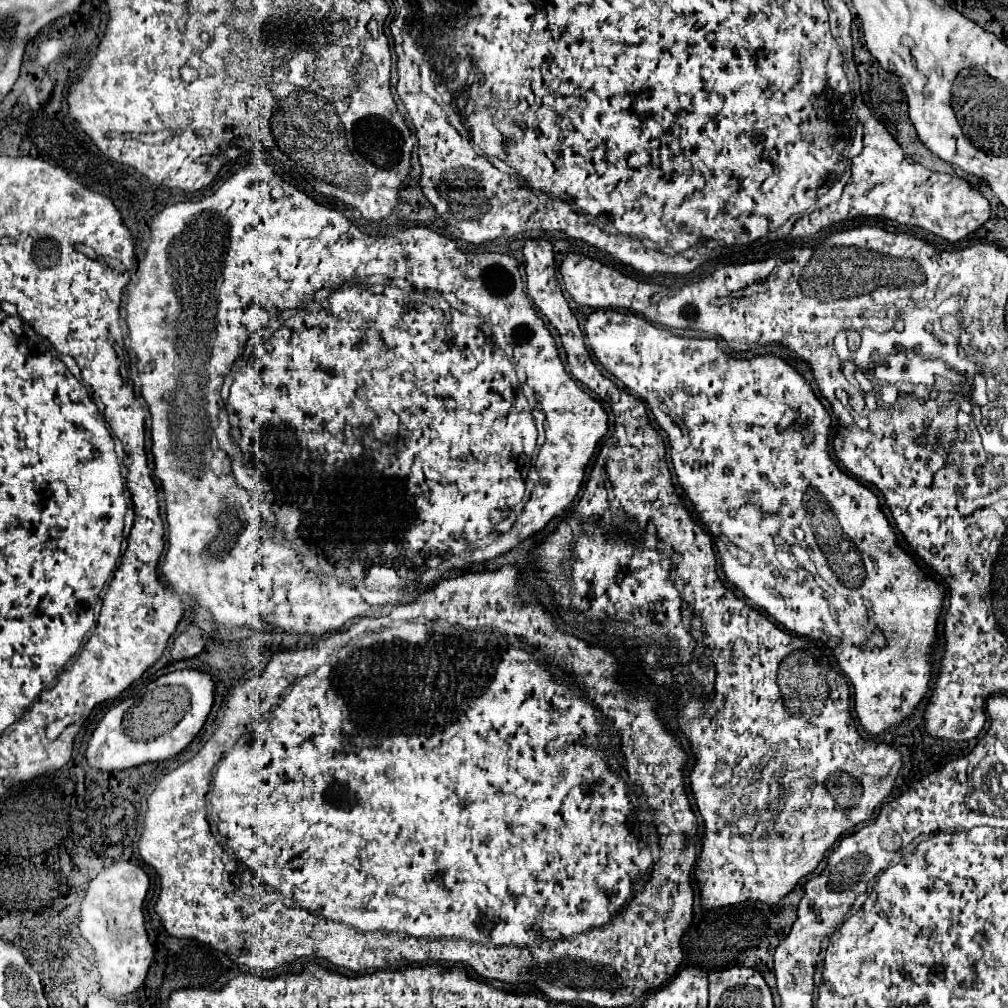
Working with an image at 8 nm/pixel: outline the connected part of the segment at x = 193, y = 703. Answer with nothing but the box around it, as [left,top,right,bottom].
[85,669,213,773]

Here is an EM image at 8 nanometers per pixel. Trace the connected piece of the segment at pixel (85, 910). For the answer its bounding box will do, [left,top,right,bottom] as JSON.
[79,861,153,997]

